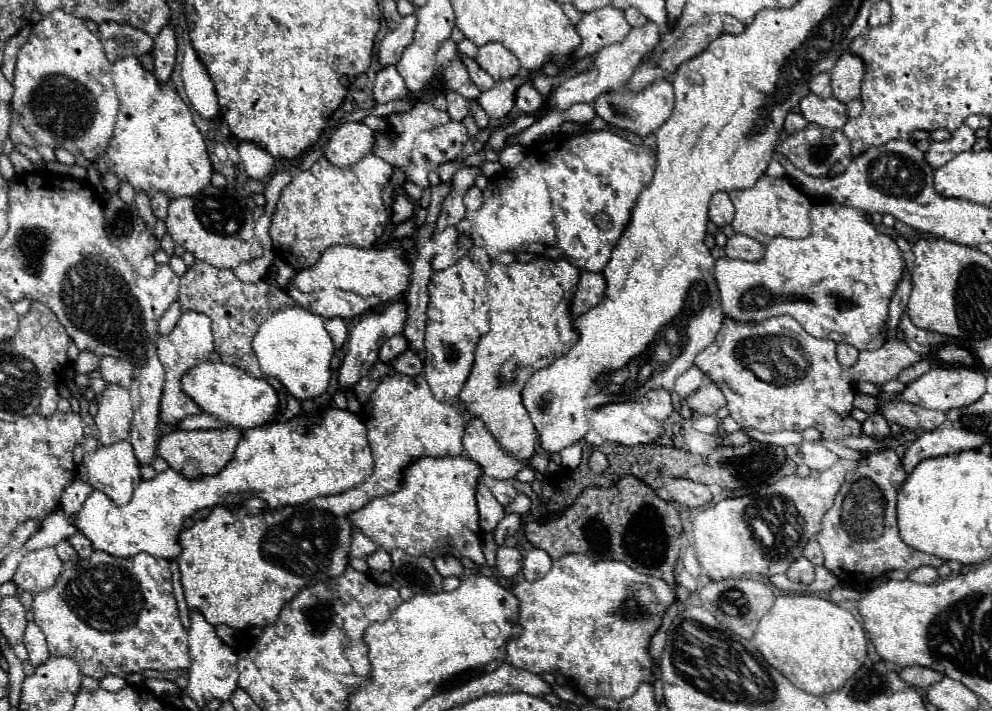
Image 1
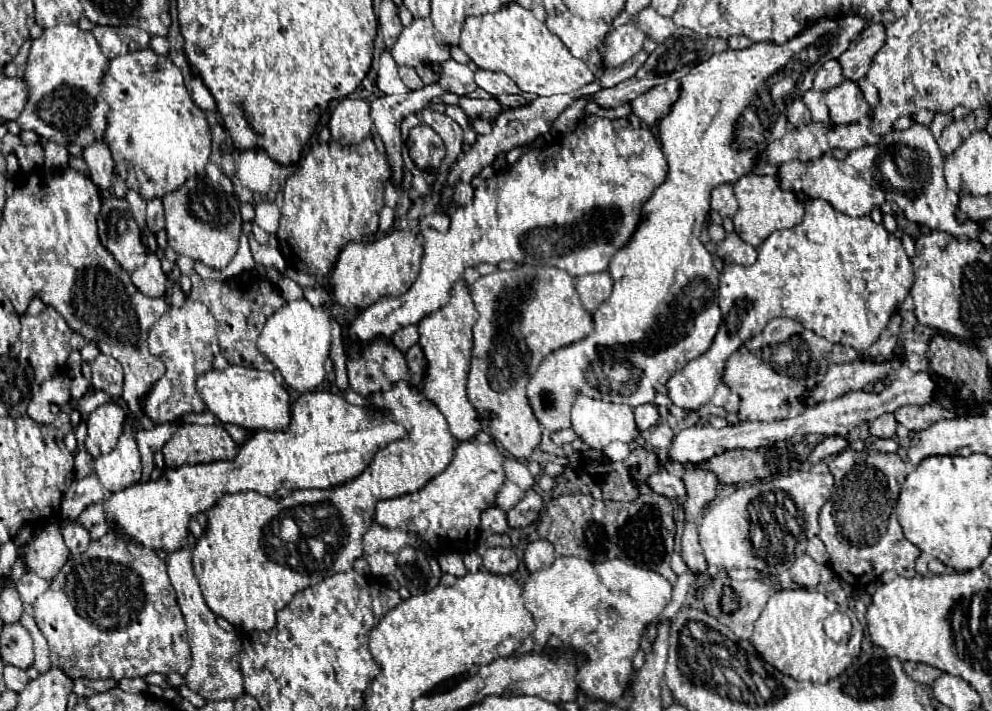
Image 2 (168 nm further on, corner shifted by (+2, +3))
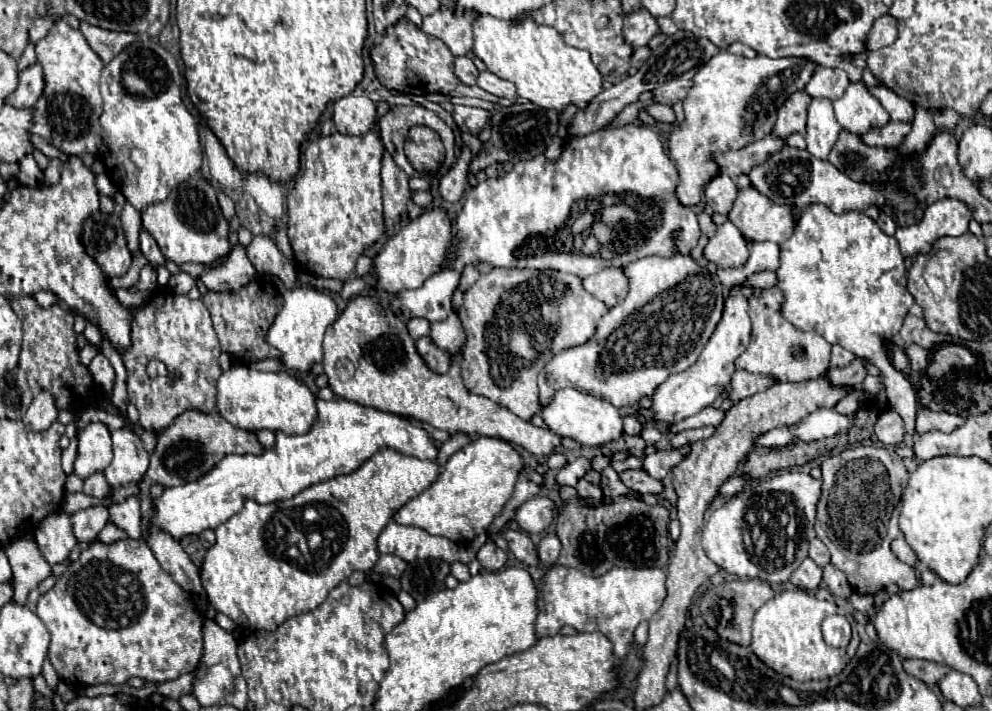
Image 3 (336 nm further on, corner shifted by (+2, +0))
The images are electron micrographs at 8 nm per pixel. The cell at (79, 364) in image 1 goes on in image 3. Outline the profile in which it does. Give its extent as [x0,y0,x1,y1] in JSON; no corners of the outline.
[84,324,102,350]

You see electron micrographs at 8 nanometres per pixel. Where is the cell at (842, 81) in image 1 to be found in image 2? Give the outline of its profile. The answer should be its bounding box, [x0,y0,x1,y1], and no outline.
[838,23,884,81]

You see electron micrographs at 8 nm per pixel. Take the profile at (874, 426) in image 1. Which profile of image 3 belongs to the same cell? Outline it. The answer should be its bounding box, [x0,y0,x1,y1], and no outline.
[874,410,904,446]

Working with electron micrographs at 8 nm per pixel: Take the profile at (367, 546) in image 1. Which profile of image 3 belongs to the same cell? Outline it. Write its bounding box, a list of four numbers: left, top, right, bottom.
[376,522,476,565]

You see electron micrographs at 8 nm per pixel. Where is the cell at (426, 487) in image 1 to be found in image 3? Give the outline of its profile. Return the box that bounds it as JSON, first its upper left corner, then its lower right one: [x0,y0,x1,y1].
[394,436,522,544]

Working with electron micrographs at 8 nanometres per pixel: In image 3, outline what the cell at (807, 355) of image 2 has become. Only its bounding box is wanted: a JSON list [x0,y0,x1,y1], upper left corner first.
[736,288,830,382]

